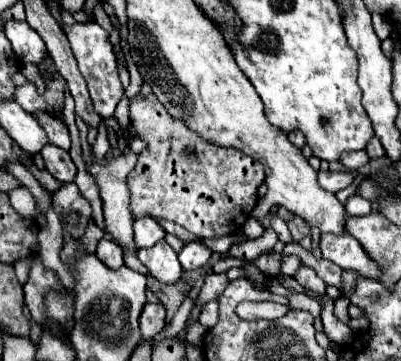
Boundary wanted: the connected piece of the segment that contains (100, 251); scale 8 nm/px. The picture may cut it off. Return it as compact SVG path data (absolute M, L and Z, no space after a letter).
M101 240L97 246L95 256L99 256L99 260L109 266L109 268L121 268L123 266L123 250L119 244L109 242L109 240Z

